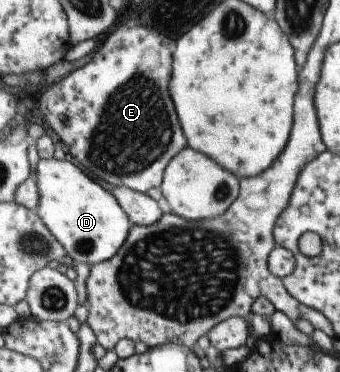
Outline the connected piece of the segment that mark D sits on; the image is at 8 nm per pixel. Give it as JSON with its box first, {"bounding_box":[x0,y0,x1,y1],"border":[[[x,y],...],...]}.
{"bounding_box":[31,157,131,265],"border":[[[39,157],[34,165],[31,174],[38,187],[36,215],[66,255],[88,265],[112,257],[124,243],[131,225],[116,199],[66,159]]]}

